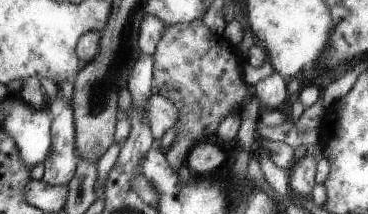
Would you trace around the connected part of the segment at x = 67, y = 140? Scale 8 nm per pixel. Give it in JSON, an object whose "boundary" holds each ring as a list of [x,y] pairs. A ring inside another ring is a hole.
{"boundary":[[[58,95],[50,101],[49,112],[53,115],[50,133],[52,136],[51,148],[47,158],[43,161],[45,166],[42,179],[50,183],[68,182],[75,176],[79,156],[77,156],[74,127],[74,108],[63,97]]]}

